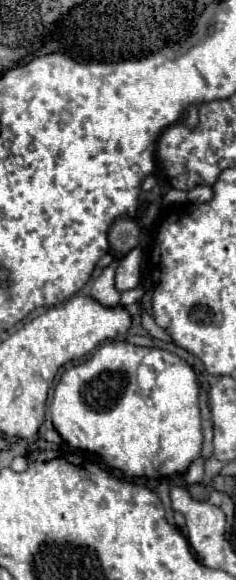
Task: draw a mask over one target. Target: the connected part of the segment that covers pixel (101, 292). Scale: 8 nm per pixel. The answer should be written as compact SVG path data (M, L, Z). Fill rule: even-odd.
M112 263L102 271L102 275L94 281L90 291L90 297L104 307L116 307L120 301L120 293L114 287L114 271L116 271L116 263Z

